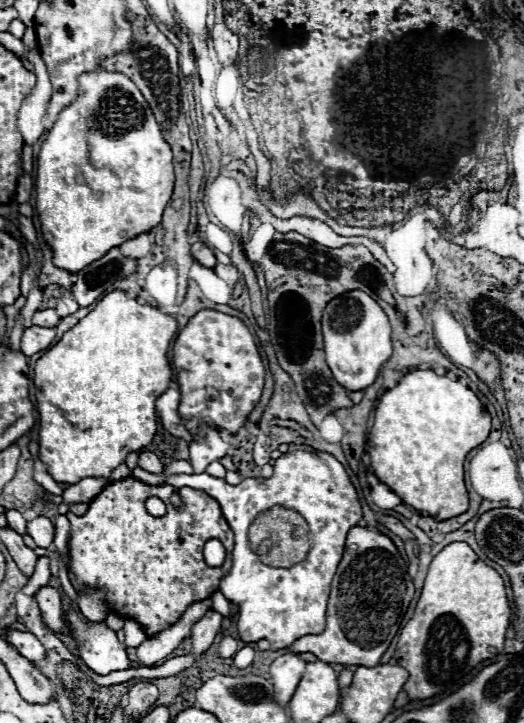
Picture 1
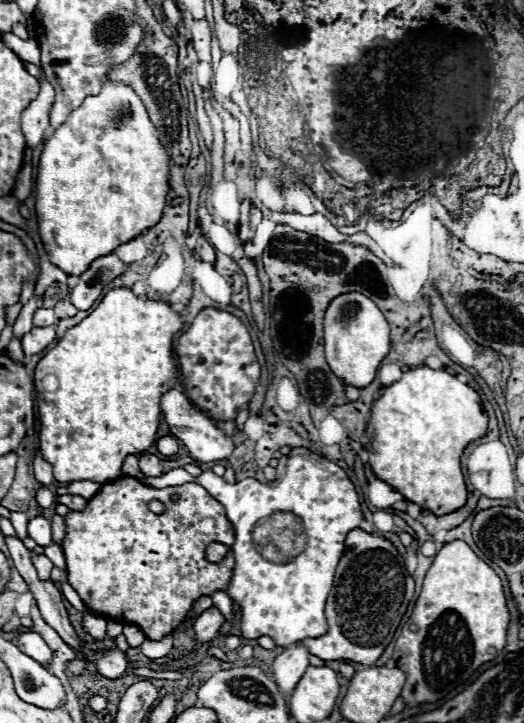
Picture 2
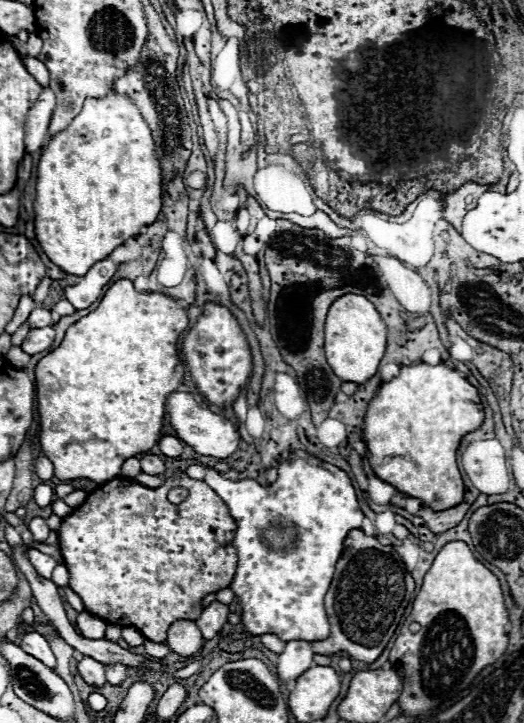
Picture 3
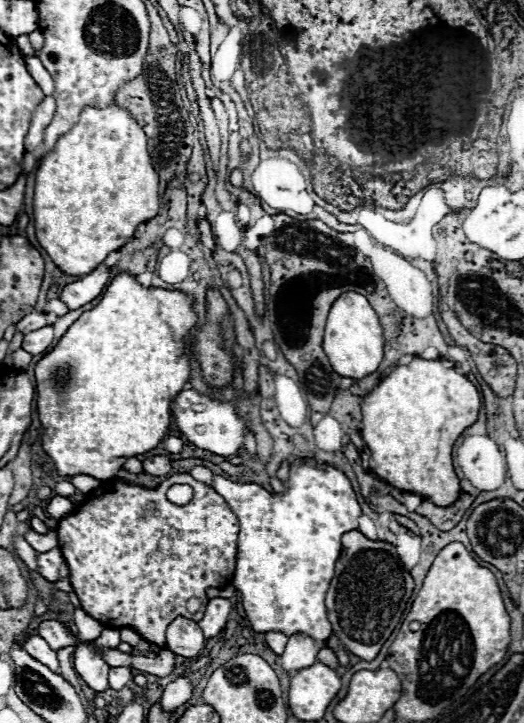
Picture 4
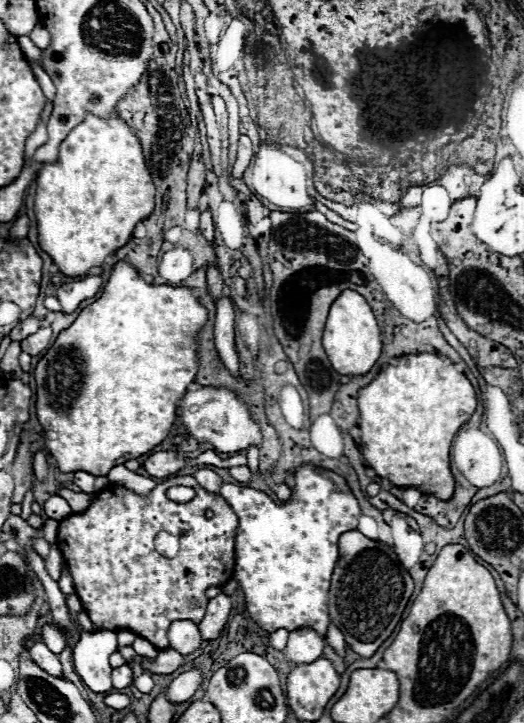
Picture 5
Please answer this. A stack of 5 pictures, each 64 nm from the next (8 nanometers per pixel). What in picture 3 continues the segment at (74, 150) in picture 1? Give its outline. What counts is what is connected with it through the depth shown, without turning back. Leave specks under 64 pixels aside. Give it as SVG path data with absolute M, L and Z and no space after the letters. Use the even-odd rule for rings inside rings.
M110 90L102 100L96 100L96 98L88 98L84 102L84 108L82 112L72 120L72 124L56 134L50 144L44 148L42 156L40 156L40 162L38 162L38 182L36 182L36 200L34 200L34 224L36 224L36 238L42 246L42 250L46 252L46 256L58 266L62 268L64 272L68 274L74 274L74 276L82 276L90 270L90 266L94 266L94 262L100 262L102 258L106 258L112 250L116 250L118 246L122 246L126 240L134 238L142 226L148 226L152 222L156 222L158 214L160 214L160 206L162 206L162 172L160 172L160 164L158 164L158 158L156 158L156 152L154 152L154 140L150 136L150 128L146 126L144 118L140 116L136 104L126 98L126 96L120 96L116 94L114 90Z

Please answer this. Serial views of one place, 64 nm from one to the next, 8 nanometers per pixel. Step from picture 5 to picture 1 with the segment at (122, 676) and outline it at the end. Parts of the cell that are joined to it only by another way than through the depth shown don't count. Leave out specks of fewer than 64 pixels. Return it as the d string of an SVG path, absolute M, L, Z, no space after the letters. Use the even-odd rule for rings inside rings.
M66 610L66 620L76 648L80 650L80 658L90 670L106 676L130 668L124 646L116 640L116 634L106 626L106 622L90 622L80 618L74 610Z

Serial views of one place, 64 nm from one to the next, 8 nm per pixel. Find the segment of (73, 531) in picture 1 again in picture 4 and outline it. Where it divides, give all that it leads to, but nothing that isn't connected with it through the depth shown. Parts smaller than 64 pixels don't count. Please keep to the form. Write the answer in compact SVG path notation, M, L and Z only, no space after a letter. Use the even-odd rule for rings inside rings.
M172 474L158 488L146 490L140 486L130 486L116 478L104 480L80 508L62 518L56 526L58 546L62 556L70 568L70 582L80 598L82 608L104 624L106 628L122 628L128 626L136 630L144 640L156 646L166 644L166 628L174 618L190 618L200 622L204 616L204 608L208 604L206 590L208 588L224 588L230 584L236 568L236 536L238 536L238 518L230 506L226 506L224 498L210 486L194 480L190 474ZM172 484L188 484L194 488L194 498L184 504L172 504L166 498L166 490ZM162 536L174 538L174 552L162 554L158 550L158 540ZM200 598L202 608L194 614L188 612L188 600Z

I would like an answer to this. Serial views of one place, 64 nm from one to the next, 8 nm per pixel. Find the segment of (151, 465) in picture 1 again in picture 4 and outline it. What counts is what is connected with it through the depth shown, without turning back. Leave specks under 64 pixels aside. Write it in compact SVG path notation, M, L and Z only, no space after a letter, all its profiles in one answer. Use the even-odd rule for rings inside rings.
M152 456L144 460L144 472L152 476L168 476L172 470L172 458L170 456Z

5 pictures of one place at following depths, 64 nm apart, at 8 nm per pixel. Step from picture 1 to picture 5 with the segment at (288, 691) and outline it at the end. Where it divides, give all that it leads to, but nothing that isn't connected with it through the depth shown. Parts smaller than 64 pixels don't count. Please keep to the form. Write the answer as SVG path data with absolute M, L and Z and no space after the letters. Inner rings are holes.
M300 628L290 632L290 640L286 646L286 658L292 664L310 664L322 656L326 646L326 638L310 628Z

